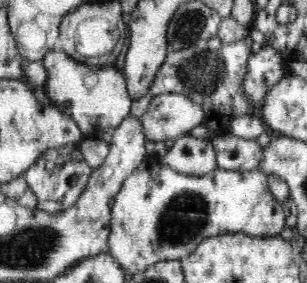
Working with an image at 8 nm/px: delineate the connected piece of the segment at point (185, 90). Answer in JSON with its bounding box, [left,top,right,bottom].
[130,28,251,136]

